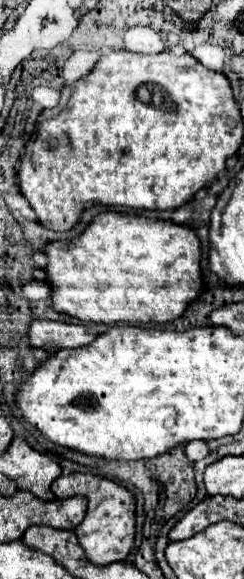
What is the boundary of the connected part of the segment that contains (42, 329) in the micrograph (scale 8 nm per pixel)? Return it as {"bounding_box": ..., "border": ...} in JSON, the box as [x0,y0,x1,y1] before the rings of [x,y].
{"bounding_box":[28,320,94,352],"border":[[[34,320],[28,326],[28,340],[32,348],[42,348],[46,352],[56,352],[60,348],[80,348],[94,340],[94,334],[88,334],[88,330],[82,324],[66,324],[66,322],[52,322],[52,320]]]}

